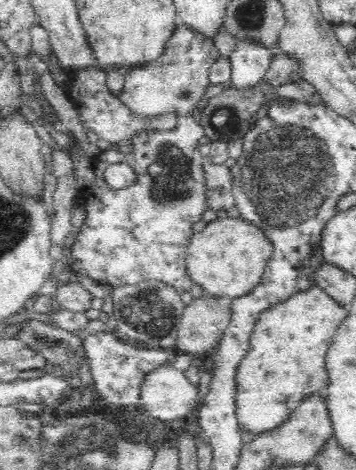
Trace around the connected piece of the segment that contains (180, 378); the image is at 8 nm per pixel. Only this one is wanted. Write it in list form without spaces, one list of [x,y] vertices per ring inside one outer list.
[[[163,363],[145,373],[145,377],[139,383],[140,403],[144,409],[144,415],[153,423],[155,420],[173,421],[173,419],[193,418],[198,406],[198,389],[190,382],[184,371],[175,368],[172,364]]]

